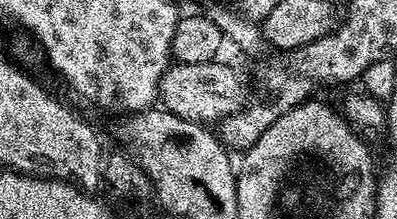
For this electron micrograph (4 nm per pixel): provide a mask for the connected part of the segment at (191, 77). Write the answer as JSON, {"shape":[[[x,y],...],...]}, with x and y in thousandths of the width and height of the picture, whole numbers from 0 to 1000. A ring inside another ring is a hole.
{"shape":[[[428,288],[395,384],[395,457],[403,489],[463,548],[499,557],[529,557],[526,548],[537,543],[544,553],[557,534],[584,530],[620,470],[617,384],[602,352],[587,347],[577,311],[562,315],[557,347],[547,347],[547,306],[544,288]]]}

